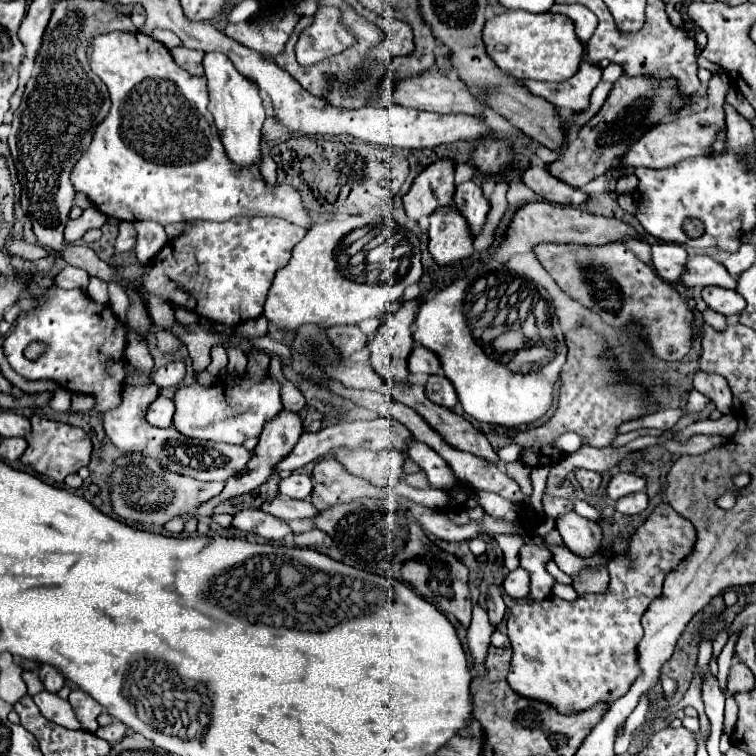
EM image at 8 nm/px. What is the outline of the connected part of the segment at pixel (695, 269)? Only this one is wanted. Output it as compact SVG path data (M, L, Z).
M690 256L686 262L686 272L682 276L682 284L688 288L706 288L706 286L722 286L736 288L736 278L718 264L710 256Z

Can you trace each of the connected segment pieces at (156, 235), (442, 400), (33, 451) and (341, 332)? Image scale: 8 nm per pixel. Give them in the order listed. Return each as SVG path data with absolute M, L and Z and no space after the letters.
M132 222L134 230L136 230L136 256L142 264L150 262L150 258L154 258L162 246L168 242L168 236L164 232L164 228L156 222Z
M438 374L438 376L430 376L428 378L428 384L426 384L426 396L438 404L438 406L444 406L444 408L454 408L458 404L458 396L456 396L456 390L452 386L452 382Z
M32 416L30 422L32 422L32 434L26 436L28 448L20 458L20 462L24 466L34 468L40 476L46 476L54 482L64 482L64 478L68 474L78 472L78 468L82 468L90 462L92 440L82 428L76 428L76 426L70 426L64 422L54 422L54 420L40 418L40 416Z
M332 326L326 330L332 346L338 350L342 358L348 358L352 352L362 350L368 342L366 334L358 326Z

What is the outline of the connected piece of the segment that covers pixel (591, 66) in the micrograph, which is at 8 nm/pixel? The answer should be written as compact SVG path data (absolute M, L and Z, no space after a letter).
M582 62L580 70L564 82L536 82L524 80L522 86L540 98L546 98L558 108L568 108L572 112L584 112L590 106L590 92L602 78L602 68L594 62Z

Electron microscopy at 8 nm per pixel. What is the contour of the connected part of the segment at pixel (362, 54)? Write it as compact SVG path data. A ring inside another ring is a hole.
M303 16L298 26L294 28L294 34L290 36L286 50L278 56L272 56L270 60L274 60L280 68L284 68L286 72L290 72L308 92L312 92L314 96L326 98L332 106L340 106L340 108L360 108L360 106L368 106L370 100L376 96L374 88L380 84L380 80L388 74L386 68L378 70L374 60L368 60L368 50L350 50L350 52L340 52L332 58L326 58L324 62L318 62L316 66L300 66L296 62L294 56L294 44L298 40L298 34L313 22L312 16Z

